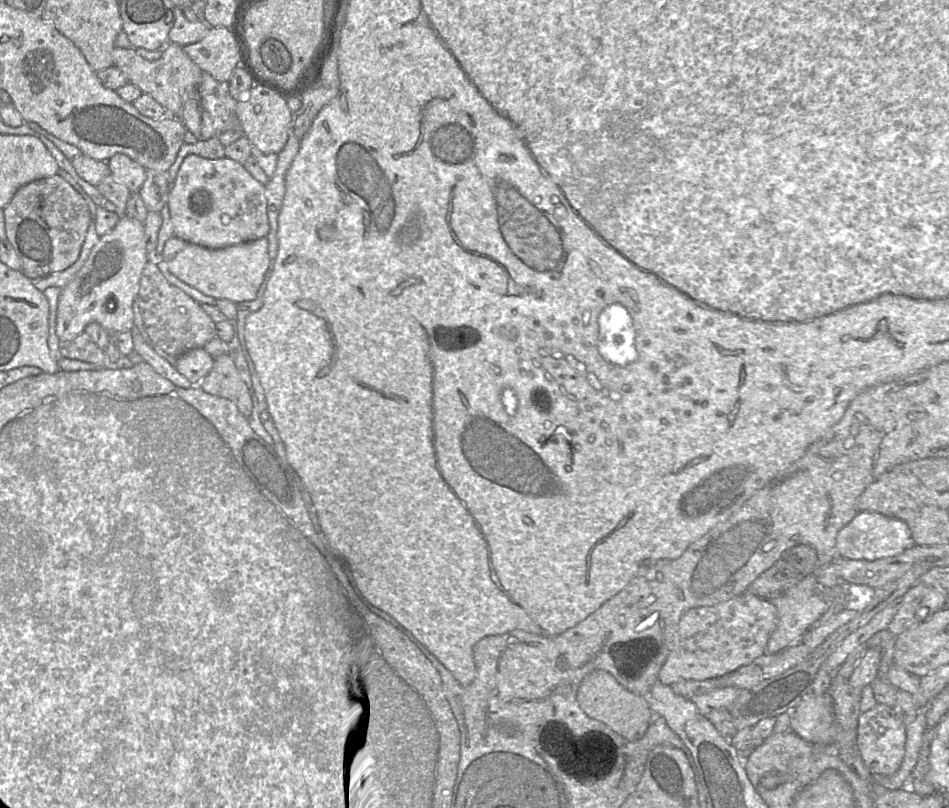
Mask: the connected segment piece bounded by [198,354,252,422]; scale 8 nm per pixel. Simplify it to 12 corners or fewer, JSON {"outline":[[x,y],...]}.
{"outline":[[229,354],[198,386],[249,422],[252,396]]}

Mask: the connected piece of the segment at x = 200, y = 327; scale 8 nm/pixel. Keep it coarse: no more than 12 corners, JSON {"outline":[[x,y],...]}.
{"outline":[[157,265],[136,300],[151,341],[175,358],[217,337],[200,304]]}

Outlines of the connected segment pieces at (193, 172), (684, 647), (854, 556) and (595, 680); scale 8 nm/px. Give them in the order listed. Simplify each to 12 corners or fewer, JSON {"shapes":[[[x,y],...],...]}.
{"shapes":[[[187,155],[168,194],[174,237],[222,249],[266,237],[265,186]],[[746,591],[681,616],[658,673],[714,679],[766,652],[772,601]],[[859,512],[837,535],[840,557],[877,560],[914,545],[908,525]],[[604,670],[582,680],[576,699],[589,718],[630,742],[653,720],[645,697]]]}

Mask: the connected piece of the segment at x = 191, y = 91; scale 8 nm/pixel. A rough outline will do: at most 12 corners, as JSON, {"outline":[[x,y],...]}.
{"outline":[[175,43],[149,61],[115,47],[114,66],[180,117],[202,70]]}

